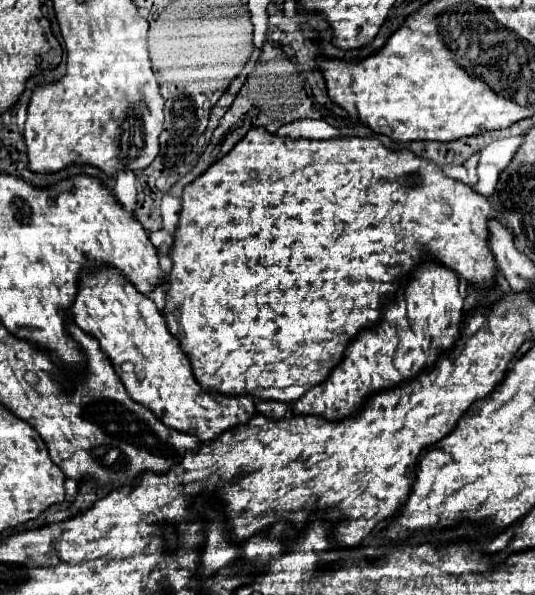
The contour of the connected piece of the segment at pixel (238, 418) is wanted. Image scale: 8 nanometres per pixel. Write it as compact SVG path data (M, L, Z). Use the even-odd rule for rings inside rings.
M101 268L99 272L93 270L93 272L81 276L79 292L71 306L71 314L73 314L75 324L83 332L87 332L99 340L101 350L109 356L109 360L111 360L115 372L119 374L121 382L125 384L129 396L135 402L139 402L141 406L149 408L165 426L191 434L191 436L197 436L199 442L209 442L209 440L215 440L221 432L225 432L233 426L245 424L249 418L255 416L253 396L221 396L219 392L205 390L197 384L189 358L181 352L177 338L173 338L171 332L167 330L163 314L157 310L157 306L153 304L151 298L137 292L135 286L129 280L125 280L125 276L121 276L115 268Z

